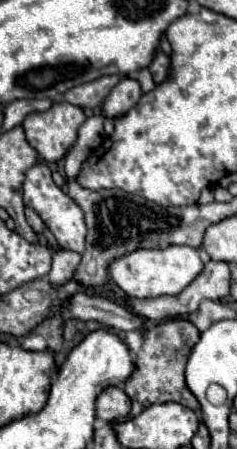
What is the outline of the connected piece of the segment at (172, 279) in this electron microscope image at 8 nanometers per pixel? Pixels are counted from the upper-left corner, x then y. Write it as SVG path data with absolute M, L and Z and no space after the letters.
M168 245L164 249L136 249L132 253L116 257L108 265L110 281L116 283L126 295L138 299L152 299L160 295L178 295L182 293L202 271L202 259L194 247Z

